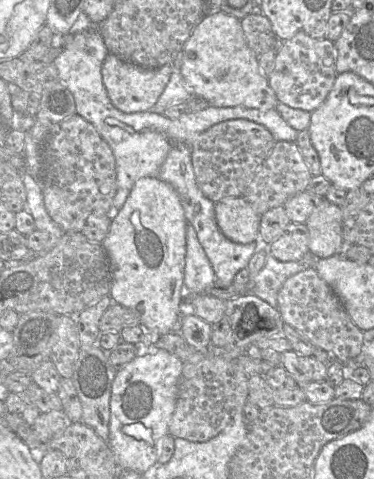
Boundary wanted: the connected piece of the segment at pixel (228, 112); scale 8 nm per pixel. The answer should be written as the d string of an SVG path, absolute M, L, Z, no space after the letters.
M93 26L91 30L68 34L64 36L63 46L60 54L55 58L54 65L58 71L58 79L61 79L66 87L73 94L76 113L90 122L103 139L110 146L116 163L116 181L117 191L113 199L112 206L108 212L108 217L112 220L119 210L123 207L128 198L134 184L137 180L144 177L157 176L161 165L165 161L168 153L174 144L186 144L191 146L192 142L204 131L211 126L230 119L247 119L258 123L267 128L273 135L276 141L296 142L298 131L292 128L278 113L275 108L269 110L260 110L255 108L248 108L244 106L234 107L216 107L209 105L203 110L197 112L185 112L176 119L169 119L164 115L153 112L152 110L135 113L124 113L118 110L110 101L106 88L102 79L102 65L108 54L108 50L103 41L103 38L98 31L98 28Z

